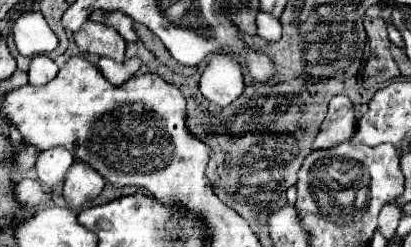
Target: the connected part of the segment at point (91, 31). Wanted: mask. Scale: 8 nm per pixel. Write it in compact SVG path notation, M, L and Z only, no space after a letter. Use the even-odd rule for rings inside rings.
M89 19L79 31L73 33L73 37L81 53L95 53L99 57L125 61L125 41L113 27Z

